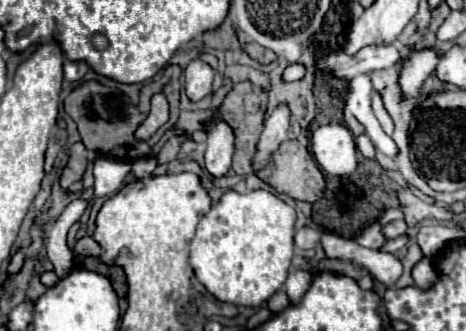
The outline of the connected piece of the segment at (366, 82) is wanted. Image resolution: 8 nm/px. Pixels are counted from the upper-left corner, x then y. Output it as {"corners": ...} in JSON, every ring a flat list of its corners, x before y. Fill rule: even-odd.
{"corners":[[367,74,355,76,345,88,345,100,343,100,345,110,351,112,363,124,365,132,369,134,369,138,373,140,377,150,381,150,389,158,397,158,397,154,399,154,397,144,381,130,381,126,371,110,371,94,373,94,371,78]]}

